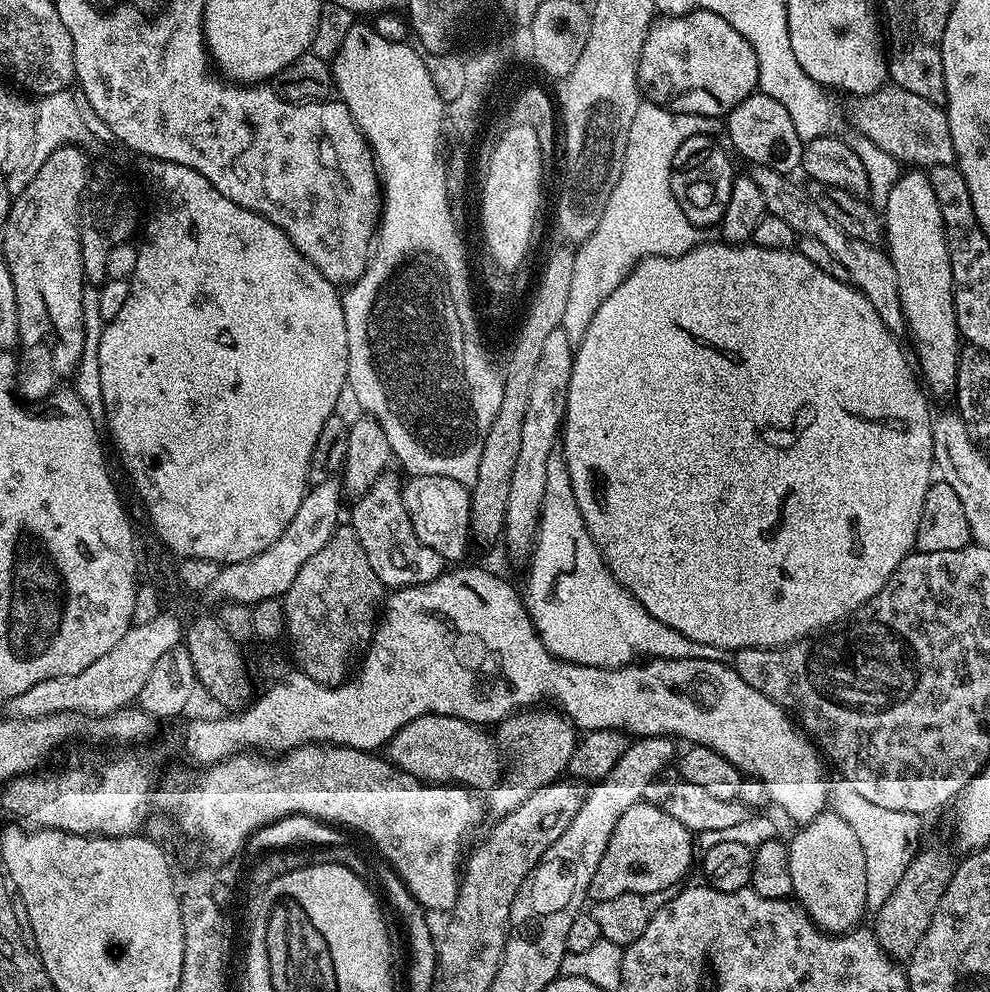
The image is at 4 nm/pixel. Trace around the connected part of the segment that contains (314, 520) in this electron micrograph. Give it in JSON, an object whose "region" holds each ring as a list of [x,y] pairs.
{"region":[[[333,478],[311,485],[304,493],[302,506],[298,506],[298,514],[294,514],[294,518],[290,518],[290,526],[282,530],[282,538],[278,538],[274,546],[262,550],[262,554],[246,558],[246,562],[223,565],[218,578],[208,587],[207,599],[216,600],[215,602],[233,600],[251,606],[263,600],[283,597],[290,590],[290,582],[294,582],[298,570],[302,570],[302,565],[313,554],[318,554],[318,550],[322,550],[322,546],[330,542],[334,530],[340,527],[340,496],[342,497],[342,484],[339,479]]]}

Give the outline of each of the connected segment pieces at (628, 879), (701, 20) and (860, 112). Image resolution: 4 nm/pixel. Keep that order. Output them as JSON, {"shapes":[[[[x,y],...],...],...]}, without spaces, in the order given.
{"shapes":[[[[648,803],[630,806],[630,810],[618,818],[618,826],[614,826],[614,834],[610,834],[610,846],[606,846],[606,854],[602,854],[602,862],[598,862],[598,870],[594,870],[594,878],[588,887],[588,895],[593,901],[618,898],[618,894],[627,892],[667,893],[691,870],[692,859],[698,856],[698,848],[696,852],[692,845],[694,833],[682,826],[678,818],[670,818],[659,803]]],[[[697,10],[685,16],[660,18],[648,27],[644,55],[640,58],[636,81],[640,84],[643,99],[671,112],[685,112],[688,116],[727,117],[747,96],[757,91],[759,82],[758,59],[750,42],[734,30],[726,19],[718,14]]],[[[891,82],[874,94],[859,97],[855,103],[852,108],[855,131],[892,155],[901,165],[927,170],[957,163],[948,113],[941,105],[926,102],[926,98],[918,98],[918,94],[910,94],[910,90],[902,90],[902,86]]]]}

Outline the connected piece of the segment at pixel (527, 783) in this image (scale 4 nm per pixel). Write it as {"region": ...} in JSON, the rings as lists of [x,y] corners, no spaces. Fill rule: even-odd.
{"region":[[[517,710],[498,725],[498,736],[503,747],[512,755],[512,769],[486,792],[486,804],[496,814],[508,813],[536,790],[561,779],[568,771],[568,763],[578,743],[578,729],[567,716],[540,710]],[[508,747],[508,748],[507,748]],[[488,796],[488,800],[487,800]],[[489,804],[489,805],[488,805]]]}

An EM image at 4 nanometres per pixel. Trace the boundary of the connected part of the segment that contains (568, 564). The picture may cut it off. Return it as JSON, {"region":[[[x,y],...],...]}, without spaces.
{"region":[[[553,454],[548,459],[548,465],[546,466],[546,494],[544,495],[544,505],[542,506],[542,514],[540,515],[540,531],[536,534],[536,547],[532,550],[530,563],[532,565],[528,568],[528,585],[522,588],[522,599],[528,606],[528,613],[532,615],[532,624],[536,627],[536,632],[540,636],[540,641],[546,646],[546,650],[551,656],[557,656],[558,659],[567,662],[569,665],[585,664],[586,666],[594,666],[595,668],[625,668],[627,664],[635,664],[641,658],[651,658],[654,660],[709,660],[710,662],[718,662],[719,660],[727,661],[729,659],[729,649],[696,642],[690,638],[686,638],[682,634],[678,634],[678,630],[674,630],[670,626],[658,622],[658,618],[654,618],[649,614],[618,583],[616,576],[610,571],[608,564],[604,561],[604,555],[601,554],[600,547],[596,545],[596,539],[586,530],[586,522],[582,520],[582,514],[578,510],[576,499],[574,498],[574,490],[570,486],[570,474],[566,470],[566,462],[563,455],[560,454]]]}

